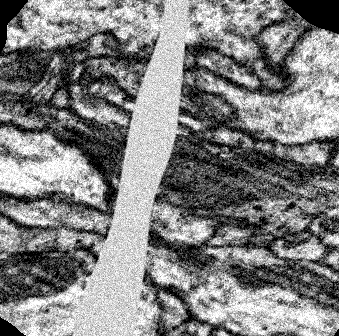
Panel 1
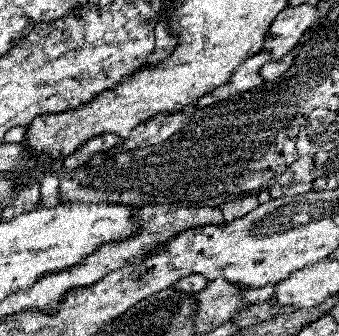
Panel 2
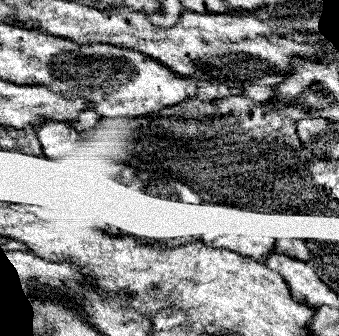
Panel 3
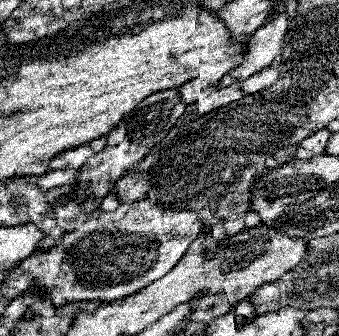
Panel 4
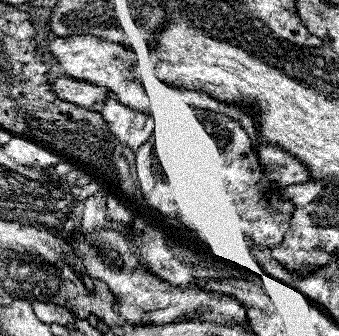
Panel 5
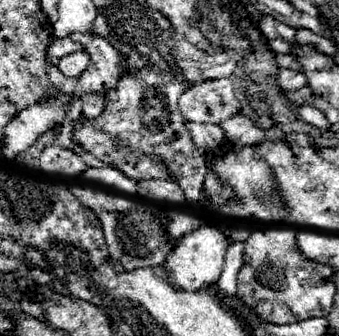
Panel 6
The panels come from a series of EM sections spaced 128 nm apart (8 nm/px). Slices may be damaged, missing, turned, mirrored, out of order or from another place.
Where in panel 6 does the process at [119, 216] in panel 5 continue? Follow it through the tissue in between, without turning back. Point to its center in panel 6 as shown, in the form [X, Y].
[207, 137]

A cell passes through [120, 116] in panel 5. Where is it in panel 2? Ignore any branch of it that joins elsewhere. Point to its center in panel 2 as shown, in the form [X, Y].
[245, 78]

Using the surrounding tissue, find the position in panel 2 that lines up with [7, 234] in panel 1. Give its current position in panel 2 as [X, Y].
[94, 300]

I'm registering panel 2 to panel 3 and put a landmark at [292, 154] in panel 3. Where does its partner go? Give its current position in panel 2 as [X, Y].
[285, 129]

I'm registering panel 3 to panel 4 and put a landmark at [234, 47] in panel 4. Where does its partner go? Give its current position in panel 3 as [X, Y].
[263, 294]

